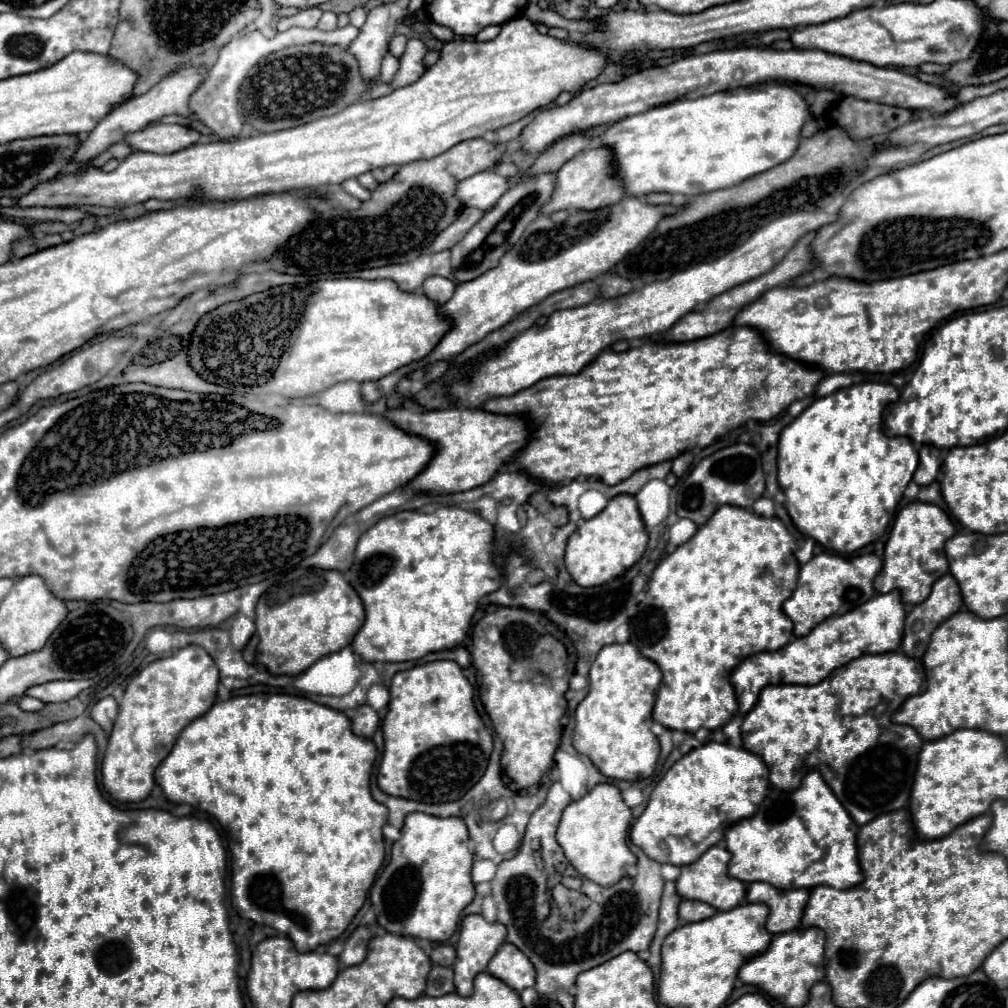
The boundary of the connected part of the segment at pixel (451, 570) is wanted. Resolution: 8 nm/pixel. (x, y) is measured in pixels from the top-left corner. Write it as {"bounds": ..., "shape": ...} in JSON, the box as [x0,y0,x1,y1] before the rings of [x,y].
{"bounds":[345,506,499,662],"shape":[[[441,506],[429,514],[403,510],[381,518],[357,542],[353,566],[345,580],[357,590],[365,608],[365,622],[353,638],[353,650],[361,662],[409,662],[429,652],[463,642],[481,596],[499,588],[499,572],[491,564],[493,526],[477,512]]]}

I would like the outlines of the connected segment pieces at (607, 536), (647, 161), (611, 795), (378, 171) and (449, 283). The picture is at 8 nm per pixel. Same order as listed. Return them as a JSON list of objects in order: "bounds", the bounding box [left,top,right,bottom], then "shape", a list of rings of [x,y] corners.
[{"bounds":[565,494,647,586],"shape":[[[619,494],[609,500],[603,512],[585,520],[567,540],[565,568],[579,586],[601,586],[615,576],[629,570],[647,548],[645,524],[635,512],[635,498],[631,494]]]},{"bounds":[597,82,811,196],"shape":[[[763,82],[751,88],[737,88],[701,96],[695,100],[677,100],[665,106],[651,108],[643,114],[627,116],[615,122],[597,144],[607,144],[615,152],[619,176],[629,194],[669,192],[683,196],[699,196],[705,192],[731,188],[783,160],[789,160],[799,148],[801,128],[811,118],[809,102],[791,86],[779,82]]]},{"bounds":[557,784,637,888],"shape":[[[597,784],[583,798],[571,802],[561,816],[557,842],[563,848],[567,862],[587,880],[609,888],[617,884],[637,864],[635,854],[627,846],[631,826],[631,810],[625,806],[621,792],[613,784]]]},{"bounds":[371,166,397,182],"shape":[[[385,166],[385,168],[375,168],[371,174],[377,178],[377,182],[389,182],[397,174],[397,166]]]},{"bounds":[423,276,455,304],"shape":[[[429,276],[423,282],[423,292],[437,304],[445,304],[455,292],[455,282],[443,276]]]}]

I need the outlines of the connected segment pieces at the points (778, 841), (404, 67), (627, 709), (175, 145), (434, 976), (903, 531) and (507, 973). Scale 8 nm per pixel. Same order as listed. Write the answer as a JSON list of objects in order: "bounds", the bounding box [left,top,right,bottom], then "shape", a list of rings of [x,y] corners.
[{"bounds":[725,770,863,890],"shape":[[[811,770],[805,774],[801,786],[795,790],[795,792],[781,792],[775,794],[775,796],[767,796],[763,800],[763,804],[759,806],[757,814],[751,816],[751,818],[743,818],[735,824],[731,824],[727,830],[725,830],[725,848],[731,852],[731,860],[729,860],[729,876],[731,878],[737,878],[745,884],[751,884],[751,882],[767,882],[771,886],[775,886],[777,890],[797,890],[797,888],[815,888],[815,886],[831,886],[831,888],[851,888],[851,886],[857,886],[863,882],[863,872],[861,872],[861,866],[859,866],[859,860],[857,860],[857,842],[855,842],[855,836],[857,836],[857,824],[851,820],[851,816],[847,814],[847,810],[841,806],[841,802],[835,798],[835,794],[831,792],[831,788],[825,784],[825,780],[821,778],[821,774],[817,770]]]},{"bounds":[387,38,427,90],"shape":[[[411,38],[411,40],[407,42],[407,48],[405,48],[405,52],[403,52],[403,56],[401,56],[401,68],[399,68],[399,72],[395,74],[395,78],[387,84],[389,90],[407,86],[407,84],[415,82],[415,80],[425,72],[425,66],[421,64],[425,52],[427,52],[427,48],[425,48],[425,44],[423,44],[421,40]]]},{"bounds":[573,642,659,782],"shape":[[[631,642],[605,646],[591,664],[589,694],[575,712],[573,748],[589,756],[603,776],[635,782],[653,774],[659,758],[659,740],[651,732],[651,710],[659,682],[659,666],[643,658]]]},{"bounds":[127,124,201,154],"shape":[[[149,124],[145,130],[139,130],[127,136],[127,142],[135,150],[155,152],[155,154],[173,154],[197,144],[199,138],[201,138],[201,132],[189,126]]]},{"bounds":[425,966,455,996],"shape":[[[433,966],[429,976],[427,976],[427,986],[425,986],[425,994],[427,996],[445,996],[455,992],[453,986],[453,968],[445,968],[445,966]]]},{"bounds":[875,502,955,606],"shape":[[[911,502],[899,510],[885,544],[883,570],[875,578],[875,590],[879,594],[899,592],[901,602],[915,606],[923,602],[937,578],[949,572],[949,560],[945,556],[945,542],[955,534],[951,518],[935,504]]]},{"bounds":[487,942,535,992],"shape":[[[507,942],[491,958],[487,972],[491,976],[503,980],[507,986],[511,986],[517,992],[535,984],[533,964],[527,960],[527,956],[523,956],[523,952],[519,952],[519,948],[515,948],[513,944],[507,944]]]}]

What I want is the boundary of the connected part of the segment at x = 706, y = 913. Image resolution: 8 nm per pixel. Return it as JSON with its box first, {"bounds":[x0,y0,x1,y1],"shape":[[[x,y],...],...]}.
{"bounds":[679,900,717,922],"shape":[[[681,900],[679,904],[679,918],[683,922],[699,922],[705,918],[711,918],[717,910],[705,902],[693,902],[693,900]]]}

